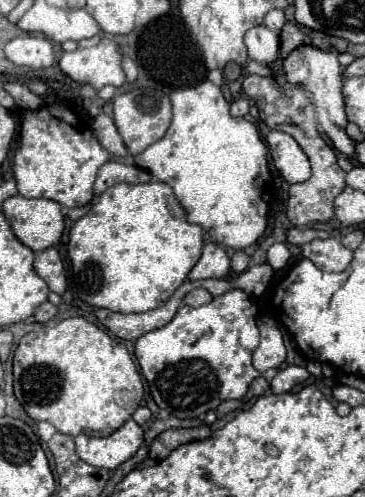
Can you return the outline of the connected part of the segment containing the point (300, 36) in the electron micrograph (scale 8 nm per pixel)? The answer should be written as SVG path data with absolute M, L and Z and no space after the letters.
M286 22L282 28L282 52L280 56L288 56L296 46L300 44L310 44L312 38L308 34L304 34L296 24Z

